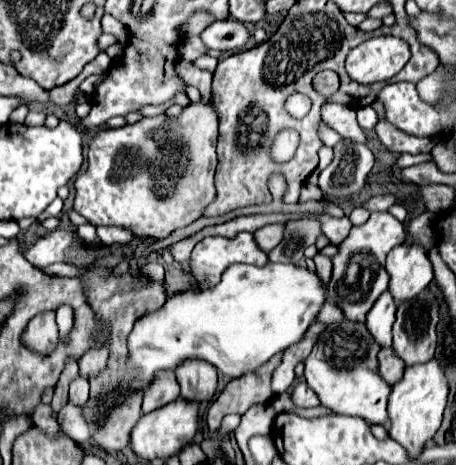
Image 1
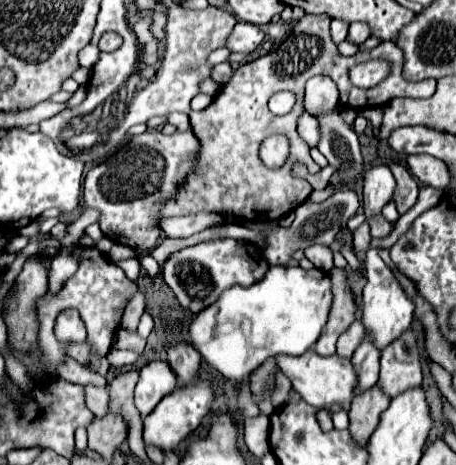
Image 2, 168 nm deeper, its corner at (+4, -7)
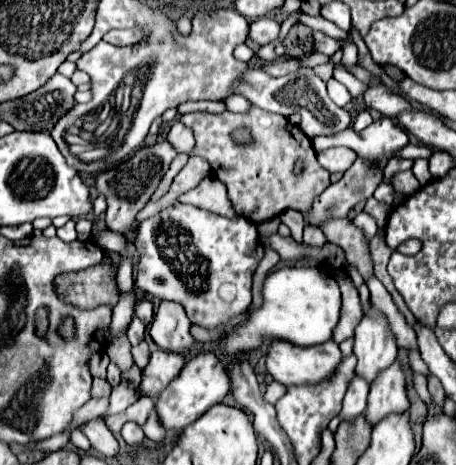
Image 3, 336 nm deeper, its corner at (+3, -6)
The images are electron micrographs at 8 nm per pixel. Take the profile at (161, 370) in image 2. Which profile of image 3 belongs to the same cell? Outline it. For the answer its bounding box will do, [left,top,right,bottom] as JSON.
[138,350,186,398]

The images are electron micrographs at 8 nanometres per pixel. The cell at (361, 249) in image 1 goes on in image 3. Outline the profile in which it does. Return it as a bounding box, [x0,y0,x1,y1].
[312,116,408,170]

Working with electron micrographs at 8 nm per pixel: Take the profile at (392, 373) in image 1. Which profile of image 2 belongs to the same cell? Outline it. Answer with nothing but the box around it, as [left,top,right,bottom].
[349,387,389,445]

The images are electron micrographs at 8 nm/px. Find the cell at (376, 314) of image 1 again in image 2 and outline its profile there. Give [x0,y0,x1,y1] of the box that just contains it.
[351,335,381,395]

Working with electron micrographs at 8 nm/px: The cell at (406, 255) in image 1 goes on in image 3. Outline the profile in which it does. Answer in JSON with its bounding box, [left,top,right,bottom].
[354,304,396,382]

